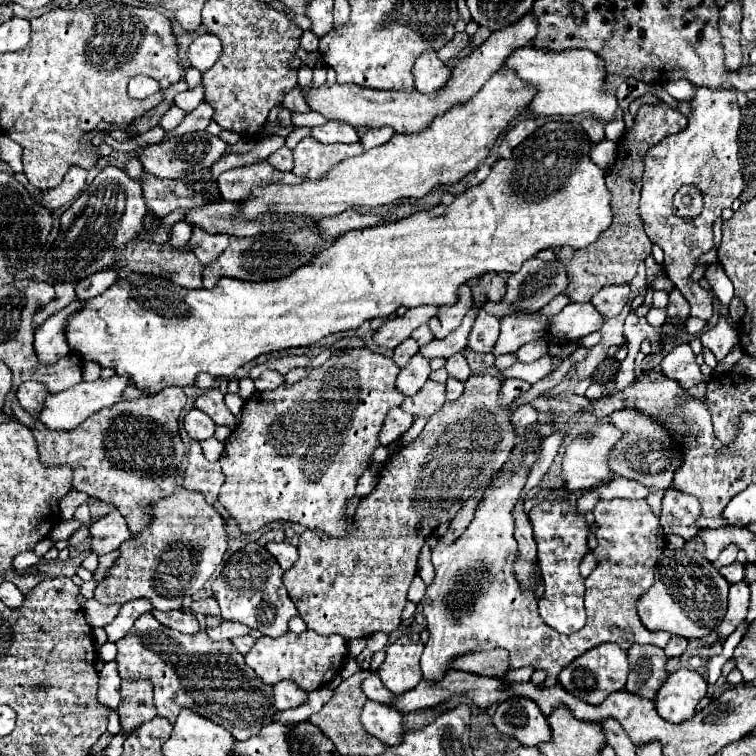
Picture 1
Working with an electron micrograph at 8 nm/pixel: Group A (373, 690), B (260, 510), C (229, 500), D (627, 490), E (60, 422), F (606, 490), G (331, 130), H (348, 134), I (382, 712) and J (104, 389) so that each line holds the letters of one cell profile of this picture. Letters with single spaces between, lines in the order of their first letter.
A
B C
D F
E J
G H
I

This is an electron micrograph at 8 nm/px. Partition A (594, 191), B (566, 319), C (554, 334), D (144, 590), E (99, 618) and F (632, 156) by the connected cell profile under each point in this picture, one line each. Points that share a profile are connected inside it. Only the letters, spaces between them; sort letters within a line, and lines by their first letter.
A
B C
D
E
F

